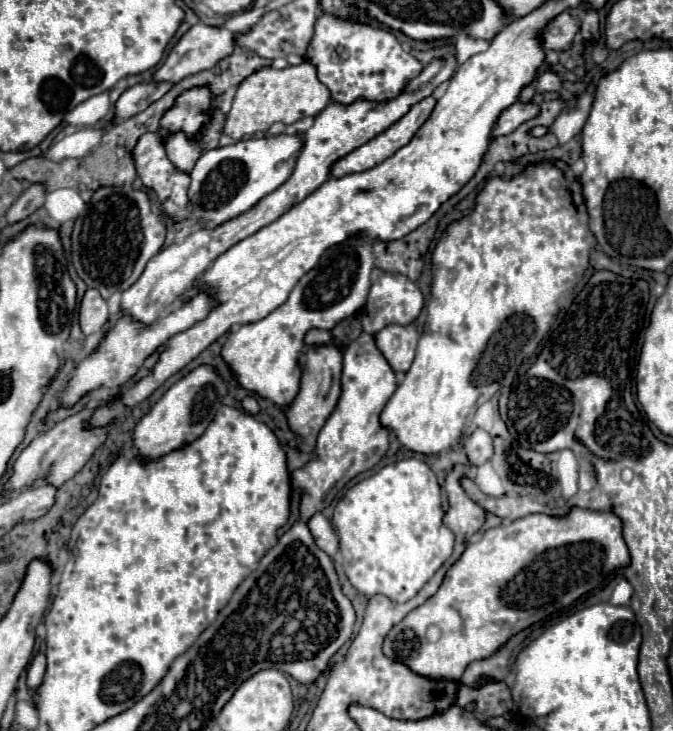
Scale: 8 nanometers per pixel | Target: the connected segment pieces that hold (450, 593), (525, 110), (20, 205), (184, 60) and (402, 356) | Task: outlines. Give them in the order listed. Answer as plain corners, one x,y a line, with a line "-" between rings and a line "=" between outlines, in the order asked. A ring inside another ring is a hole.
572,508
566,516
548,516
548,514
530,514
530,516
524,516
520,520
514,520
514,522
504,522
502,526
496,526
496,528
490,528
484,532
482,540
470,544
466,548
466,552
460,556
460,560
446,572
446,578
442,582
442,586
438,588
438,592
428,598
422,606
418,606
416,610
412,610
402,622
398,622
386,636
384,640
384,654
392,660
398,660
398,662
404,662
408,666
412,666
412,670
416,670
418,674
424,674
426,678
460,678
460,674
464,674
466,666
474,660
484,660
484,658
490,658
492,654
496,654
514,634
518,634
520,630
548,618
552,612
560,610
560,608
568,608
570,604
574,604
578,598
582,598
584,594
588,594
590,590
598,588
598,586
604,586
612,574
620,568
626,568
630,566
630,556
628,556
628,548
626,548
626,542
624,542
624,536
622,536
622,520
612,514
612,512
598,512
598,510
588,510
588,508
=
516,102
512,104
508,110
504,110
504,114
500,114
500,122
496,126
496,130
492,132
492,136
502,136
502,134
510,134
514,132
522,122
532,120
540,114
540,106
534,102
=
32,184
28,190
22,192
22,196
10,206
10,210
6,212
6,222
8,224
16,224
22,222
24,218
28,218
32,212
36,212
46,198
46,190
42,184
=
198,22
196,26
192,26
176,44
174,48
170,50
164,66
160,66
156,70
156,74
152,76
156,82
164,82
164,80
170,80
170,82
178,82
186,76
192,76
192,74
198,74
202,70
210,70
212,66
216,66
220,60
228,58
234,54
236,50
236,38
238,34
236,32
230,32
226,28
214,28
214,26
206,26
202,22
=
416,324
412,326
386,326
384,330
374,334
374,342
382,356
388,360
390,368
402,376
410,370
414,356
416,356
416,344
418,344
418,332

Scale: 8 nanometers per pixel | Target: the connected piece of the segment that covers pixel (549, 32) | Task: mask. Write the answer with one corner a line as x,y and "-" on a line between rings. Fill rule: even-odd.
570,12
560,14
544,30
544,48
556,50
556,52
568,50
572,46
574,36
576,36
578,30
580,30
580,24
578,24
578,20

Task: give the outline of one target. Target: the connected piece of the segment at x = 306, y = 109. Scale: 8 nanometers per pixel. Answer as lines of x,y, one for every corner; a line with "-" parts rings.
310,62
300,66
288,66
284,70
262,68
248,76
240,86
232,102
232,110
226,116
224,134
234,140
252,136
256,132
268,132
272,124
294,124
306,116
318,116
330,102
330,90
316,78
316,68

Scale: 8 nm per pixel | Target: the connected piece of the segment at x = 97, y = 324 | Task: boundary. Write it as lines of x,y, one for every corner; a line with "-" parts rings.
94,288
86,290
80,302
78,316
80,316
80,328
84,336
92,336
104,328
104,324
108,322
108,306
98,290

